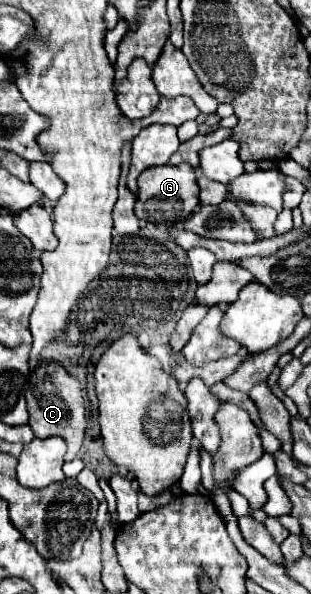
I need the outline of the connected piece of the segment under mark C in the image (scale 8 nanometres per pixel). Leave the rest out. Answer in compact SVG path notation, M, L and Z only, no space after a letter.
M49 363L31 375L31 389L27 391L27 407L29 407L29 427L33 429L35 437L61 437L67 443L65 461L73 461L81 449L83 433L85 433L85 401L81 397L81 387L75 377L71 377L61 365Z

